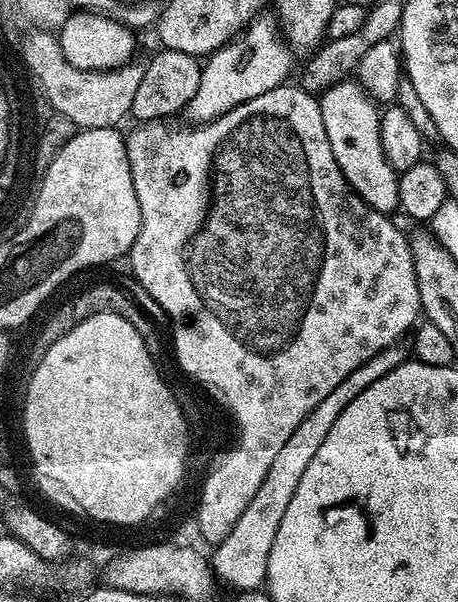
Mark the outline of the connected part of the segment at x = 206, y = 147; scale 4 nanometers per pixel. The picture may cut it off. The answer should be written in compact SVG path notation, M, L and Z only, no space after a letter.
M291 86L269 89L269 93L261 93L261 97L253 97L253 101L237 105L211 123L187 125L184 131L171 131L156 139L151 139L147 129L139 129L143 131L136 135L128 134L125 139L133 189L141 209L141 229L129 252L129 260L139 272L140 279L146 283L148 291L159 299L157 305L167 307L174 315L179 357L183 365L193 375L207 381L207 385L234 408L242 424L239 447L222 458L207 483L203 497L202 526L211 539L228 536L233 525L237 525L241 513L245 513L245 505L253 501L261 481L265 481L265 473L269 473L269 465L273 465L273 460L285 445L285 440L292 435L293 429L297 429L297 425L301 425L301 421L305 421L305 417L313 413L313 409L317 409L317 405L321 405L321 401L325 401L325 397L329 397L329 393L333 393L333 389L337 389L337 385L341 385L349 373L353 373L353 369L365 365L365 361L381 353L381 349L396 346L399 338L416 326L421 315L419 282L408 236L399 232L390 214L375 211L351 190L330 148L319 99L312 92L304 91L302 86Z

